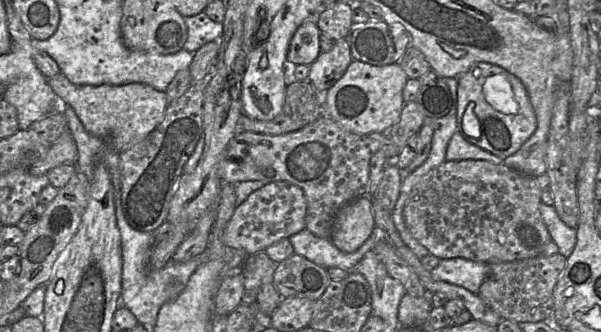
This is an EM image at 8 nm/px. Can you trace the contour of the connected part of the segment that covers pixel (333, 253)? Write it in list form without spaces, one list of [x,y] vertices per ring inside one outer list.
[[[375,225],[370,238],[356,251],[347,253],[339,250],[332,241],[327,238],[315,236],[308,229],[290,236],[294,253],[307,258],[320,267],[341,268],[348,272],[352,271],[365,253],[369,251],[377,241],[378,228]]]

